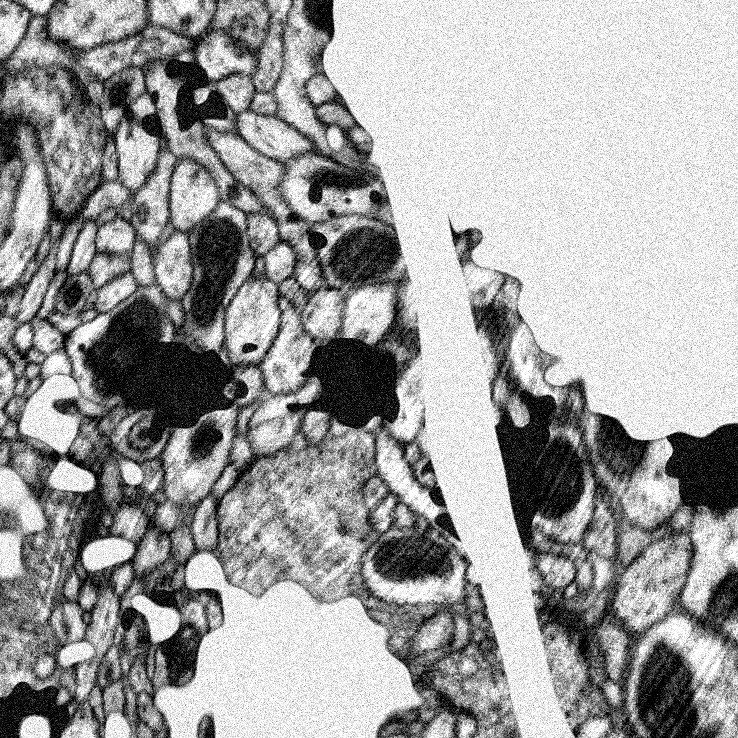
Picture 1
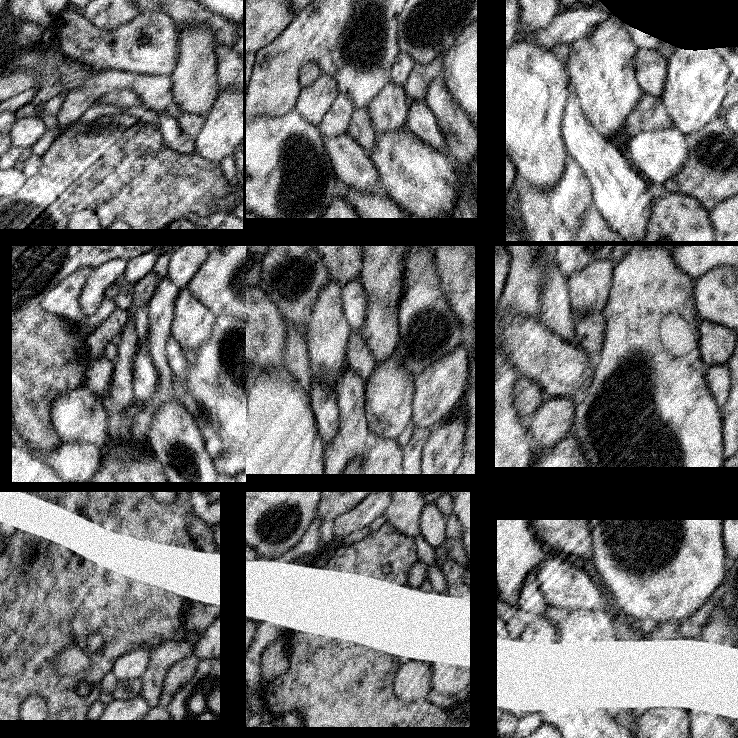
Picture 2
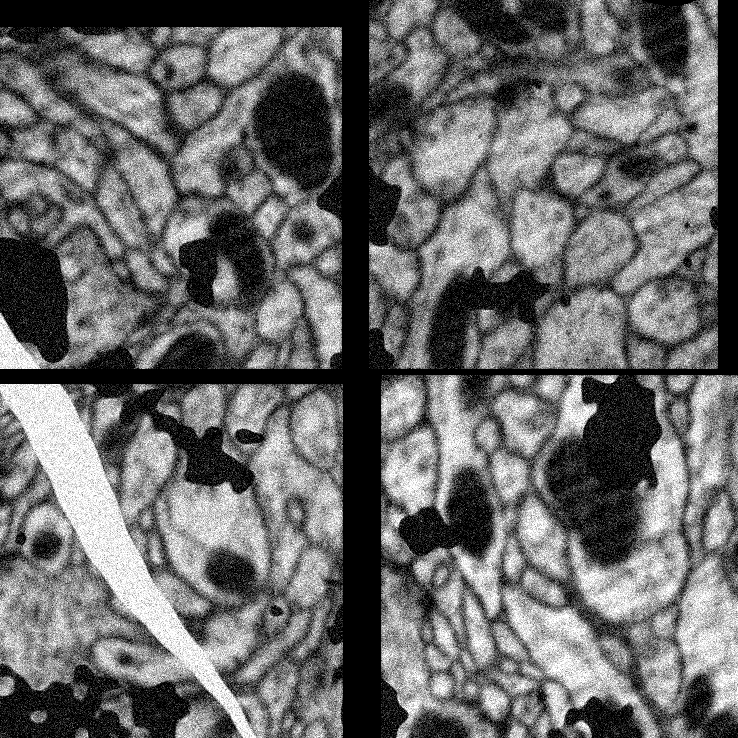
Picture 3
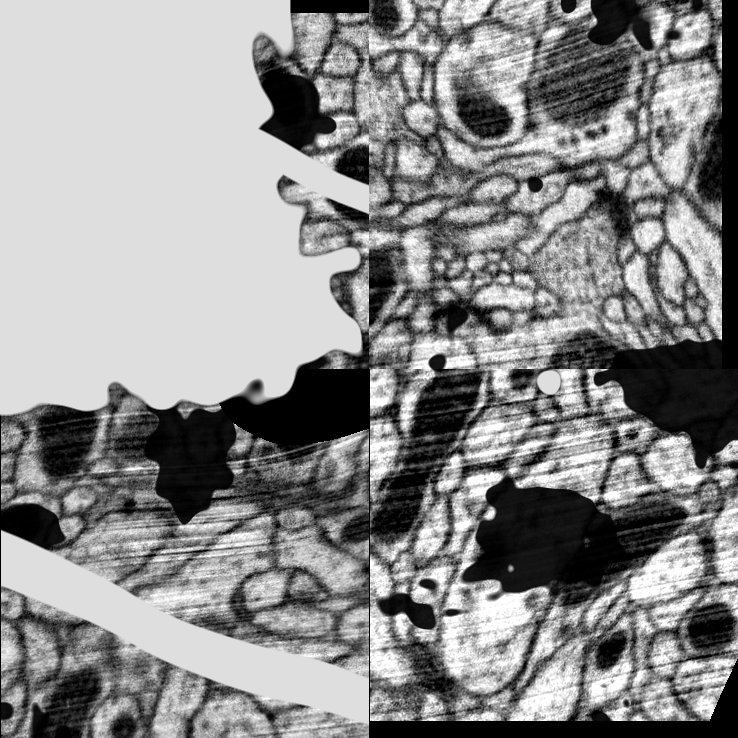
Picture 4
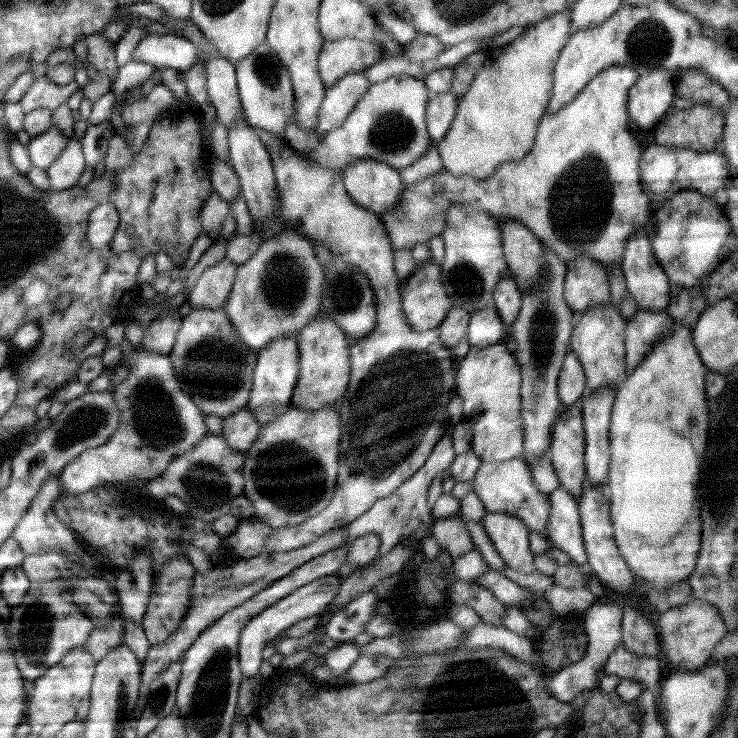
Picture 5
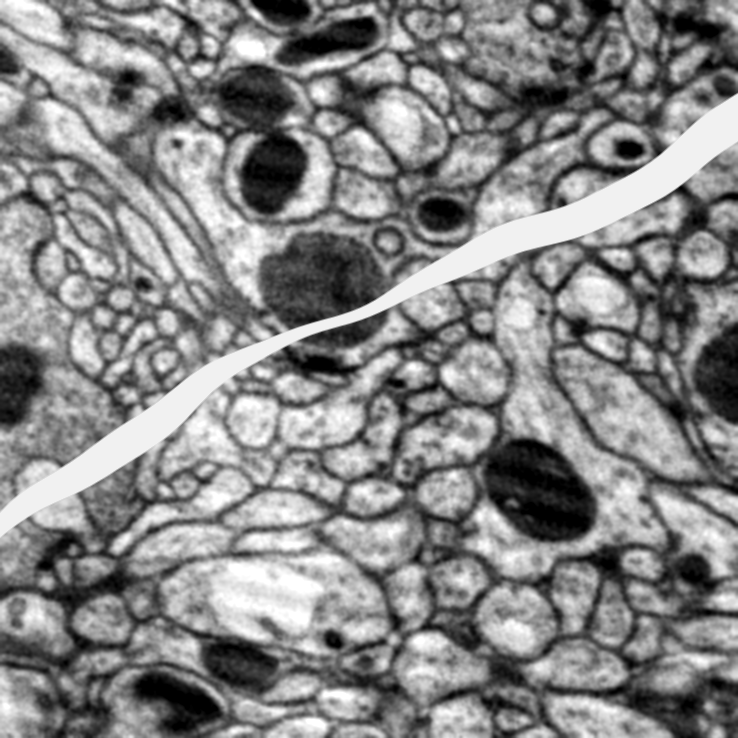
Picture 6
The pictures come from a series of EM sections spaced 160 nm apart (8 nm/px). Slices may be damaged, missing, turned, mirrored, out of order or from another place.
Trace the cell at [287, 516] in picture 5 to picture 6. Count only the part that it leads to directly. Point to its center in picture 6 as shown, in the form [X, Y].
[292, 176]

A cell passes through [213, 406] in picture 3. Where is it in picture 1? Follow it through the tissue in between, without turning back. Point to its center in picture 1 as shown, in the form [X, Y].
[173, 265]

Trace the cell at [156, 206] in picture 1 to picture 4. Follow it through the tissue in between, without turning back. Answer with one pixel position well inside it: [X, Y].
[68, 425]

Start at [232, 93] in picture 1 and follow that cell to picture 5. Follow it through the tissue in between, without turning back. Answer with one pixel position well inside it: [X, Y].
[345, 57]

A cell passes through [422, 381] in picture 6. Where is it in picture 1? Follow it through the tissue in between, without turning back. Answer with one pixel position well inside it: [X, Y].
[370, 313]

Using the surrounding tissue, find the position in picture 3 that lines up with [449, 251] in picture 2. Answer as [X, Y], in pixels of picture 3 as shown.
[381, 298]

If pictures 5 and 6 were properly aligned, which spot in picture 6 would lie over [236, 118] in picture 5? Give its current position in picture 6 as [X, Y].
[574, 120]

